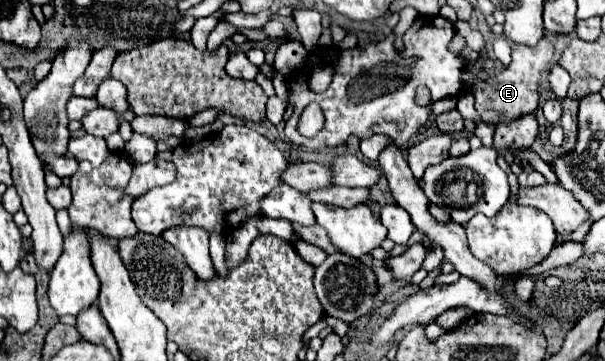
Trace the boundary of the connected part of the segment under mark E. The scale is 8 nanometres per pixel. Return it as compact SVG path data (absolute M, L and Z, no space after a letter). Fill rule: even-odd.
M546 38L540 40L536 46L514 46L512 48L512 64L498 72L488 76L486 80L476 80L472 86L472 94L476 98L474 108L478 110L482 122L486 124L500 124L510 122L526 114L534 114L538 108L538 78L540 72L544 72L552 62L554 46Z

